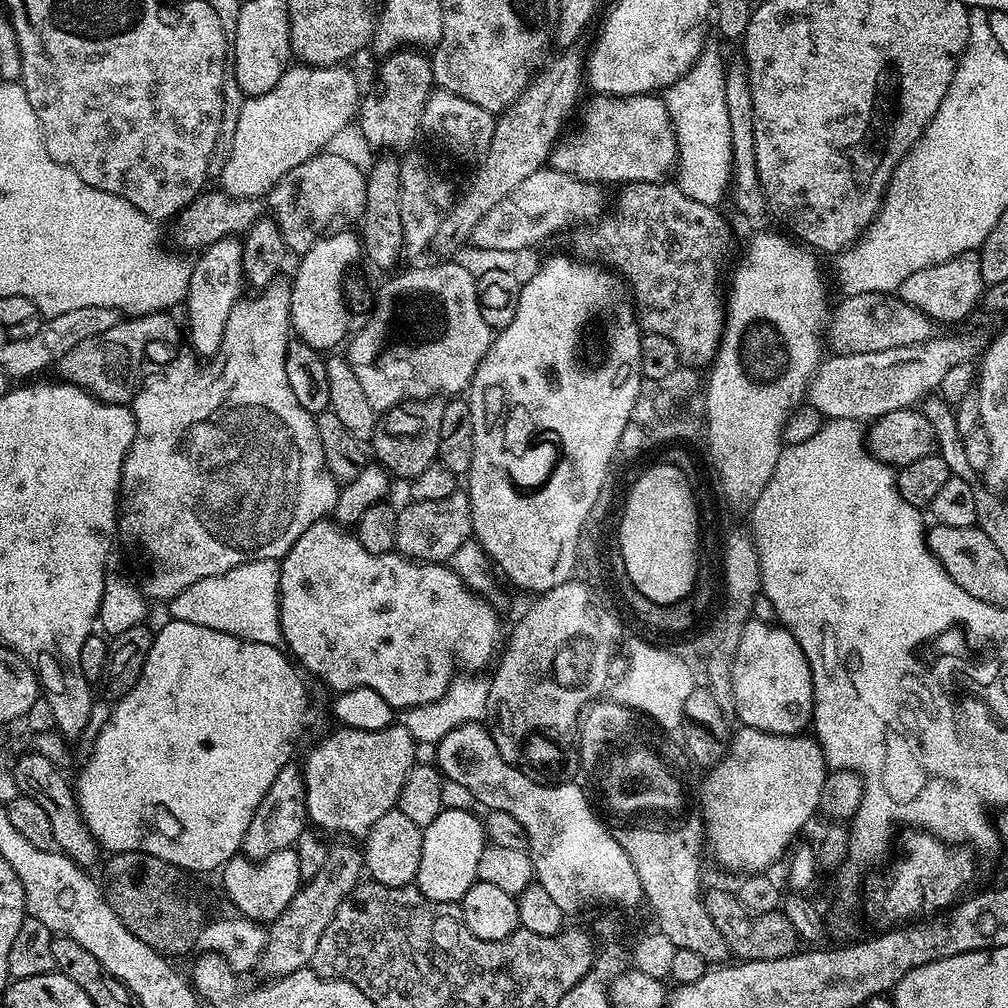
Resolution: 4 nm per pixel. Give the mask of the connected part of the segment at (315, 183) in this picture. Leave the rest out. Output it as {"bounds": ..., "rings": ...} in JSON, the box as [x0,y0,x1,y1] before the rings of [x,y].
{"bounds":[266,150,368,254],"rings":[[[325,150],[319,156],[302,162],[302,166],[294,166],[294,170],[285,174],[267,193],[266,200],[272,203],[273,210],[277,212],[279,235],[284,237],[287,247],[292,247],[296,254],[305,251],[304,236],[313,235],[312,220],[316,224],[328,224],[335,216],[352,216],[360,207],[365,207],[368,198],[365,169],[347,160],[342,153],[332,151]]]}

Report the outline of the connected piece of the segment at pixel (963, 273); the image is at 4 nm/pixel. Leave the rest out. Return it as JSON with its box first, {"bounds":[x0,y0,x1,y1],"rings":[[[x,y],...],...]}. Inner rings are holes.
{"bounds":[898,251,986,325],"rings":[[[979,251],[960,253],[948,261],[926,266],[902,282],[898,296],[937,325],[956,324],[964,320],[981,303],[986,285],[982,278]]]}

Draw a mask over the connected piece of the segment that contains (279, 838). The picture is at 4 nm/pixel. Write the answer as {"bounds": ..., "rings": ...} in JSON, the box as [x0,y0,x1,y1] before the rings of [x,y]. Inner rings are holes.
{"bounds":[242,762,309,860],"rings":[[[289,762],[286,767],[270,782],[270,790],[262,798],[262,802],[256,808],[254,818],[250,818],[250,826],[244,835],[242,845],[243,855],[249,860],[264,860],[270,854],[274,854],[283,848],[295,845],[301,835],[306,832],[309,823],[306,810],[306,790],[304,789],[304,774],[295,763]]]}

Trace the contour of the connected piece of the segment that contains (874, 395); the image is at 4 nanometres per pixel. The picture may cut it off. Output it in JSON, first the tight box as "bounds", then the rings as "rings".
{"bounds":[806,330,990,422],"rings":[[[966,330],[950,336],[933,336],[915,347],[878,350],[876,353],[854,353],[845,356],[829,355],[821,363],[819,370],[813,375],[806,397],[807,403],[820,411],[821,417],[828,420],[855,420],[857,422],[872,422],[877,417],[889,414],[891,411],[911,408],[915,400],[923,398],[930,390],[935,391],[953,366],[975,361],[983,355],[990,343],[990,336],[982,330]]]}

